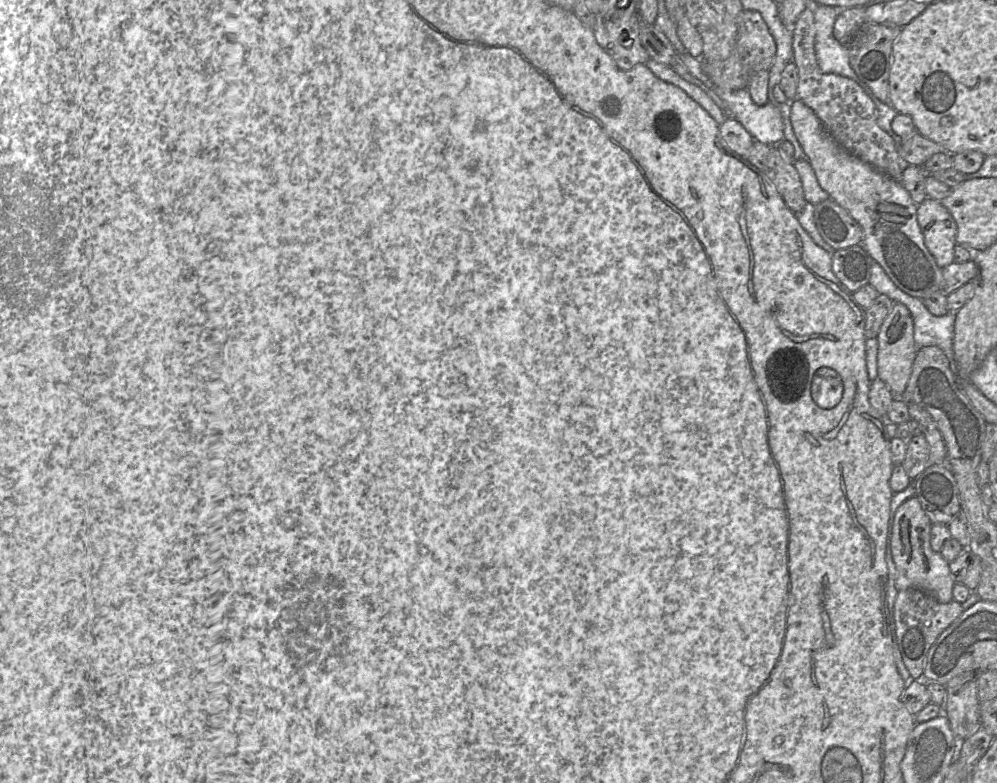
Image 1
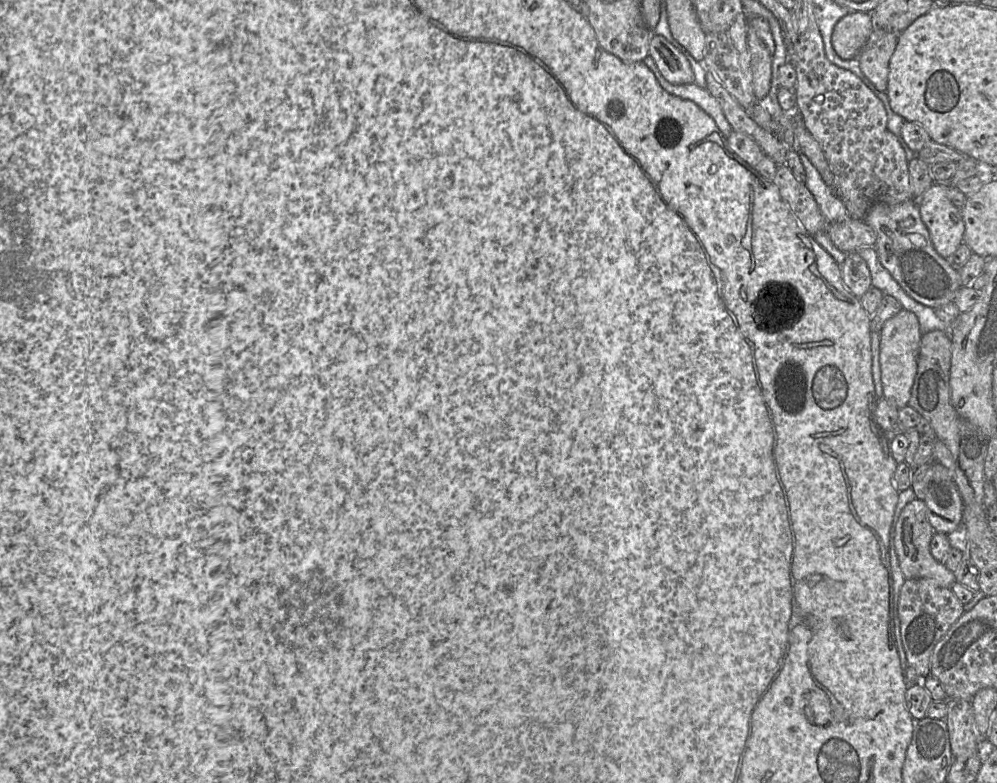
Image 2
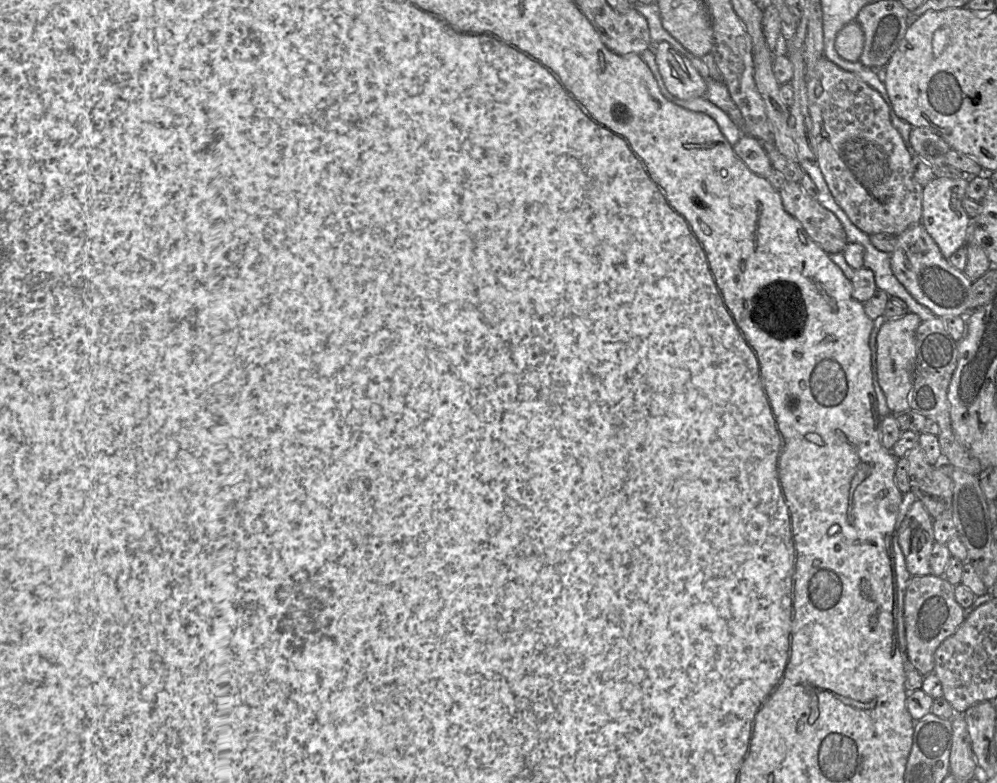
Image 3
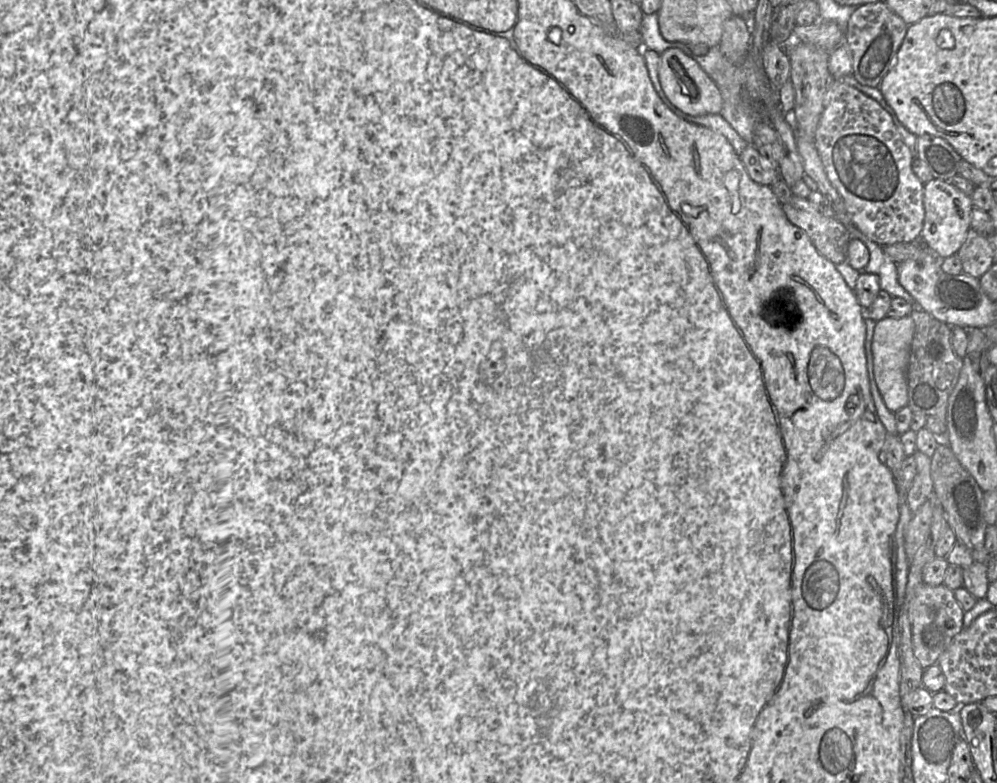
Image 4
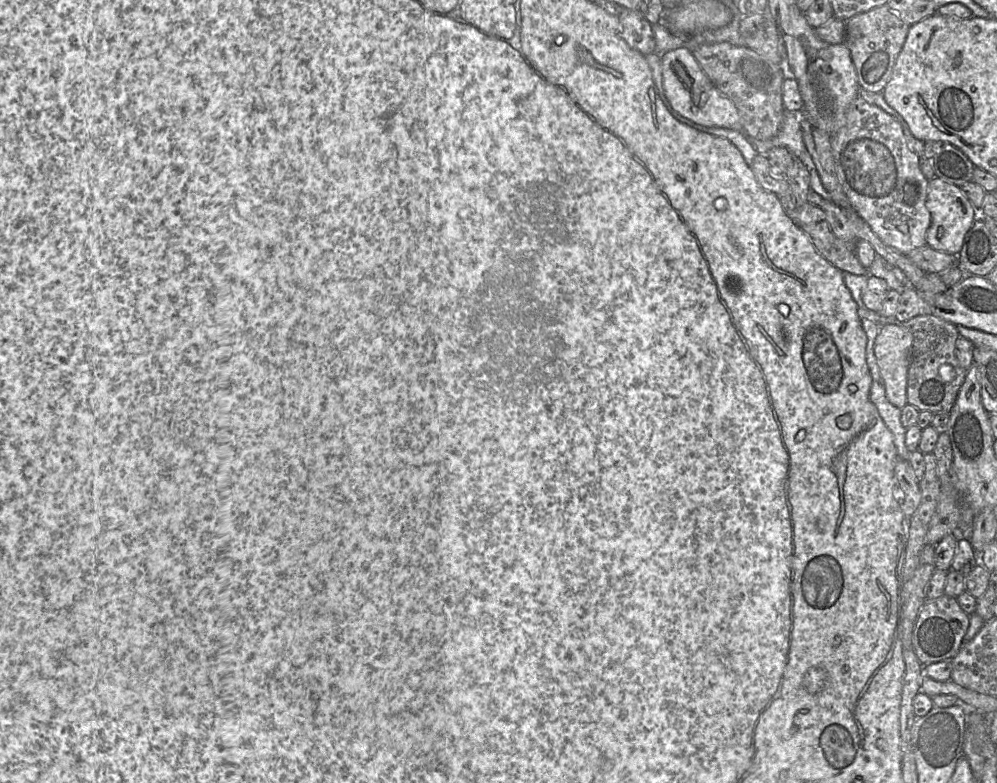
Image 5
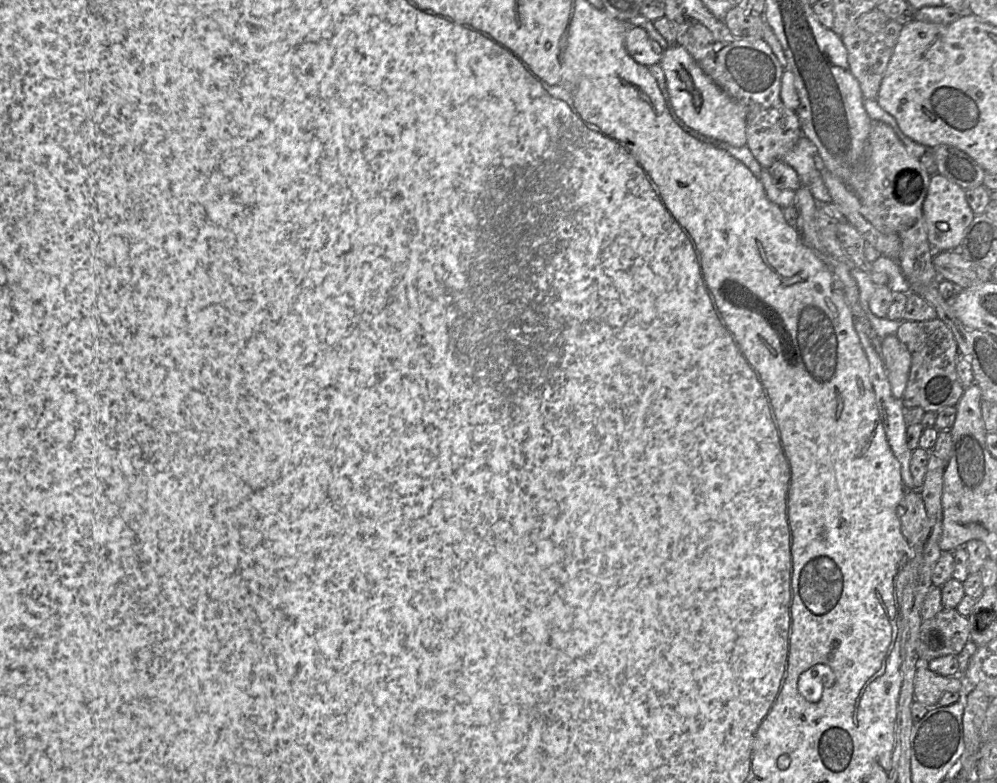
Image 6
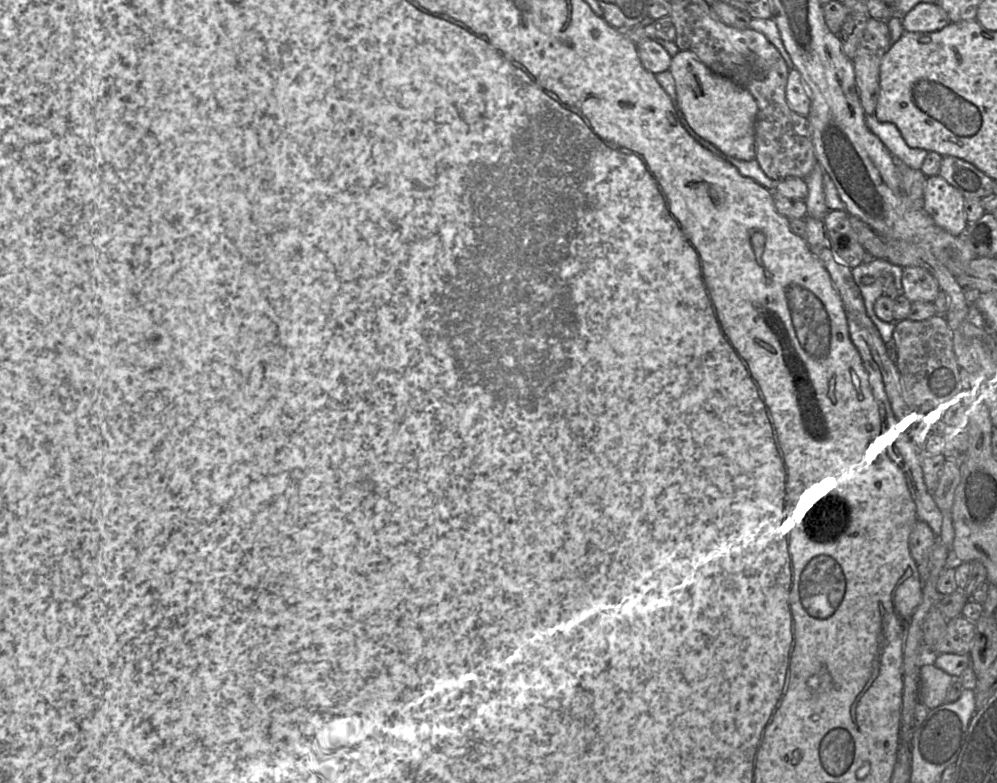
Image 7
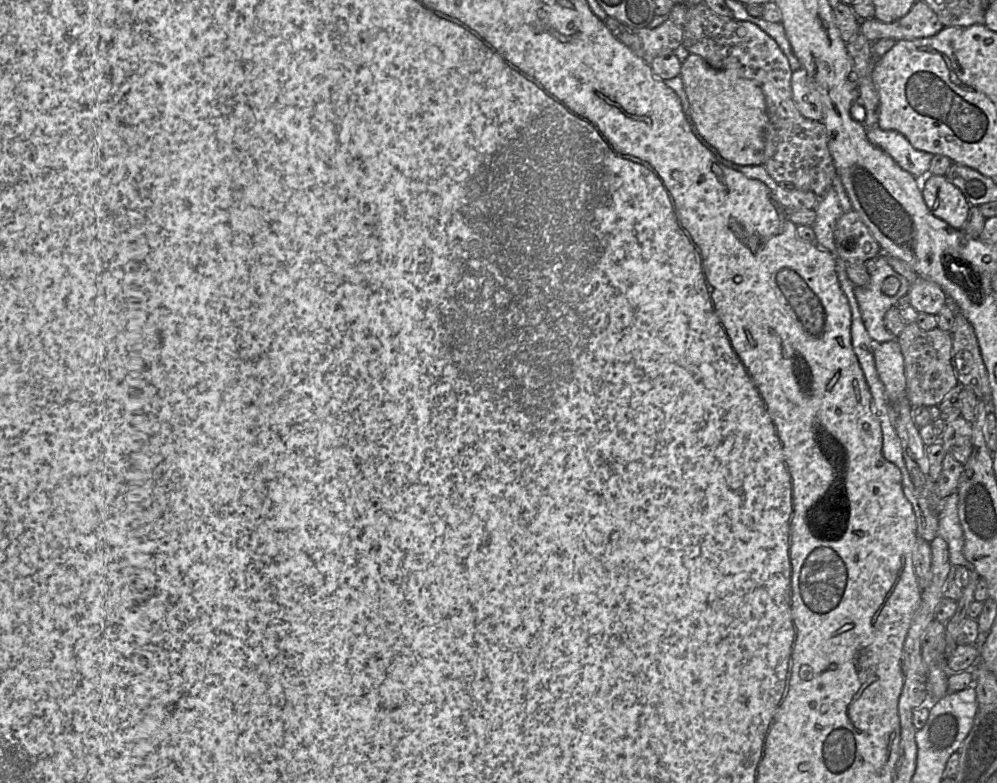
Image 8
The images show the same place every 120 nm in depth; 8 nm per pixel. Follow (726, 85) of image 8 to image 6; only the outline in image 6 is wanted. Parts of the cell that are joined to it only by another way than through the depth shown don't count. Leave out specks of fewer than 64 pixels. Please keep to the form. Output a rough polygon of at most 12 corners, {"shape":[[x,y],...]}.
{"shape":[[683,46],[660,65],[678,117],[746,145],[746,110]]}

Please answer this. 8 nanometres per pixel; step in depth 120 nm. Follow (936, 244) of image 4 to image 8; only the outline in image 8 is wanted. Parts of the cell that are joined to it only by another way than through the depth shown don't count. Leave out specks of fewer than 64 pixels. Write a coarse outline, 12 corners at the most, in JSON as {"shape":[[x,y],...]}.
{"shape":[[927,174],[933,215],[963,229],[971,205],[945,175]]}

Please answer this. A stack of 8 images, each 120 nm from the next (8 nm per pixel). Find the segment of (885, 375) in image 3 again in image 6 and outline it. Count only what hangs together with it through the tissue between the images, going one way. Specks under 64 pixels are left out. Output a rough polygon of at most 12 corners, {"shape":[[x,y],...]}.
{"shape":[[897,335],[881,339],[892,394],[901,401],[911,354]]}

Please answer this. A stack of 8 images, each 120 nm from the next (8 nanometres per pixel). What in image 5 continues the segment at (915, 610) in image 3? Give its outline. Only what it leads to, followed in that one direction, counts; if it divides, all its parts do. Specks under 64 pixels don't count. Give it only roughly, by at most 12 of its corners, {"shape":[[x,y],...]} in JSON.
{"shape":[[956,598],[925,600],[912,645],[923,666],[952,660],[970,624]]}

